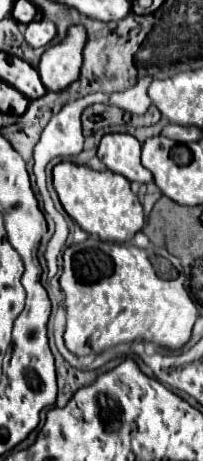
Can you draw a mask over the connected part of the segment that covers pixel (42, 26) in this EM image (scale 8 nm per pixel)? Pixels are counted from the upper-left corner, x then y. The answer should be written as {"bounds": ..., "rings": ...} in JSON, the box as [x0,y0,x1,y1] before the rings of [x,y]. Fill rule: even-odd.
{"bounds":[25,21,55,47],"rings":[[[33,21],[25,29],[25,41],[31,47],[43,47],[55,37],[55,25],[51,21]]]}

